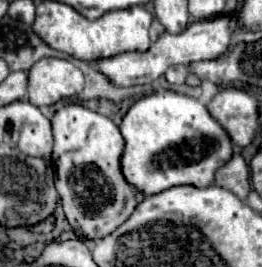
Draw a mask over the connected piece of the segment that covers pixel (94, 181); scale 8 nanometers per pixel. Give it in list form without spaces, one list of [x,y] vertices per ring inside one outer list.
[[[68,104],[52,116],[54,130],[54,168],[56,168],[56,190],[64,206],[64,214],[72,230],[80,238],[104,238],[112,234],[128,216],[136,204],[144,198],[136,192],[120,172],[120,156],[124,152],[124,138],[118,126],[80,104]]]

